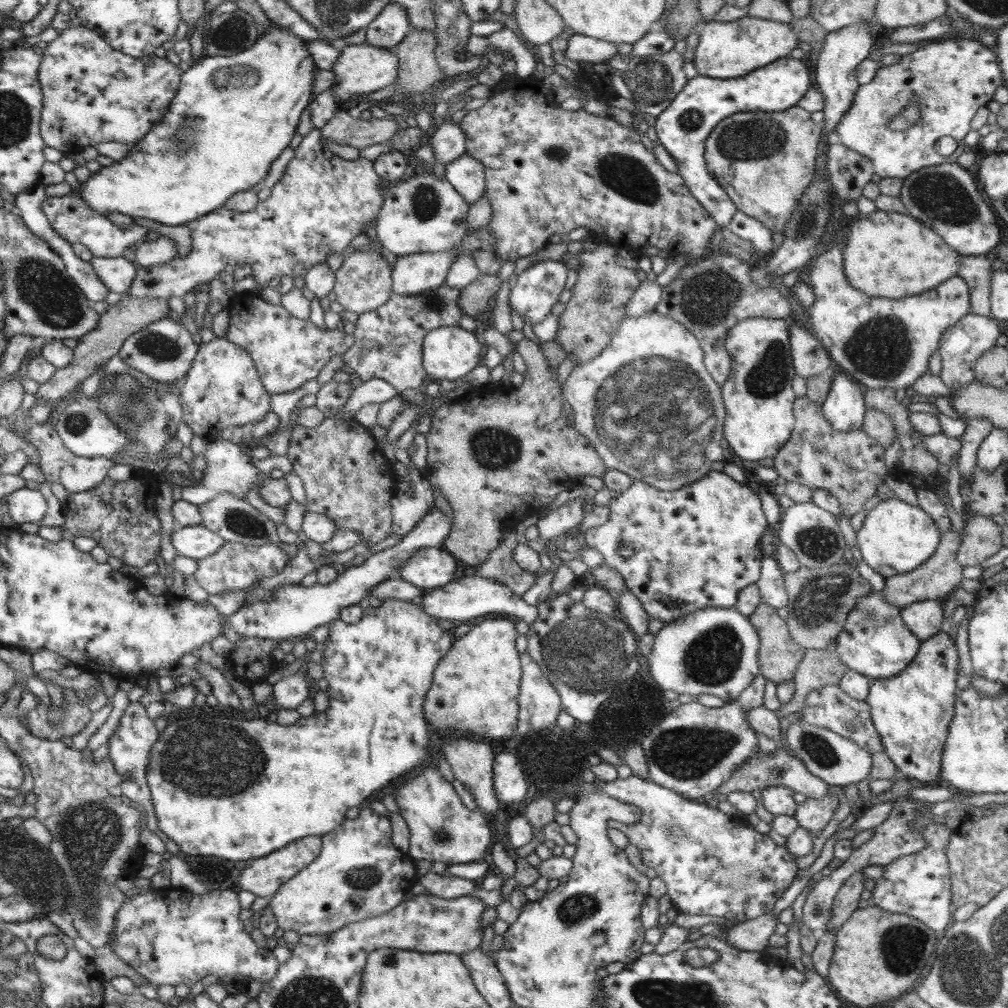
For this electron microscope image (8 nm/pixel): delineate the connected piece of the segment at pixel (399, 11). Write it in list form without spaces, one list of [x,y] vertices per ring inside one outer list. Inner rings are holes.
[[[393,1],[367,26],[366,44],[394,51],[411,30],[406,10]]]

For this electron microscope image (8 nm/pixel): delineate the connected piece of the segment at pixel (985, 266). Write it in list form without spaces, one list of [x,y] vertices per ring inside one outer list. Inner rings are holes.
[[[960,255],[958,276],[963,278],[970,291],[970,313],[980,316],[991,314],[992,260],[989,256]]]

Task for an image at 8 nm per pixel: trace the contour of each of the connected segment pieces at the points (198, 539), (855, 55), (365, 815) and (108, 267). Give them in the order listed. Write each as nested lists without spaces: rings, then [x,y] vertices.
[[[202,525],[179,526],[171,534],[171,543],[178,555],[198,561],[218,552],[225,540]]]
[[[865,20],[862,24],[851,24],[836,32],[827,33],[824,42],[822,42],[816,62],[816,84],[818,84],[816,88],[825,98],[825,105],[822,109],[824,112],[822,129],[826,133],[831,134],[837,128],[842,117],[852,106],[852,101],[860,85],[856,75],[857,66],[868,61],[868,56],[874,54],[872,46],[874,46],[873,33],[875,29],[876,26],[872,22]]]
[[[370,807],[362,808],[354,820],[345,819],[333,832],[321,837],[320,855],[307,868],[290,878],[270,900],[270,908],[276,916],[277,925],[282,930],[295,930],[300,934],[331,934],[345,925],[392,910],[404,902],[414,884],[418,882],[423,866],[400,850],[392,840],[392,826],[388,817],[381,816]]]
[[[124,257],[102,258],[89,260],[97,277],[107,285],[110,291],[120,295],[128,292],[137,273],[137,265]]]

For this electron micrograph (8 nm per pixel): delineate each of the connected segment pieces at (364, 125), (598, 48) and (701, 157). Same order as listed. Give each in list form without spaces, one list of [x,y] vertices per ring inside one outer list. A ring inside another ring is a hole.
[[[340,107],[336,114],[319,131],[321,146],[330,142],[352,146],[358,150],[391,141],[401,130],[397,118],[356,119],[348,115],[347,109]]]
[[[574,33],[568,40],[564,54],[573,62],[598,64],[608,63],[617,50],[616,45],[607,40]]]
[[[790,56],[728,80],[712,80],[708,76],[698,75],[690,79],[672,99],[670,106],[656,117],[658,141],[674,159],[677,172],[684,179],[690,194],[702,204],[718,226],[726,227],[737,208],[707,169],[705,143],[712,129],[721,120],[737,112],[786,110],[793,107],[810,88],[810,72],[806,65],[802,60]]]

